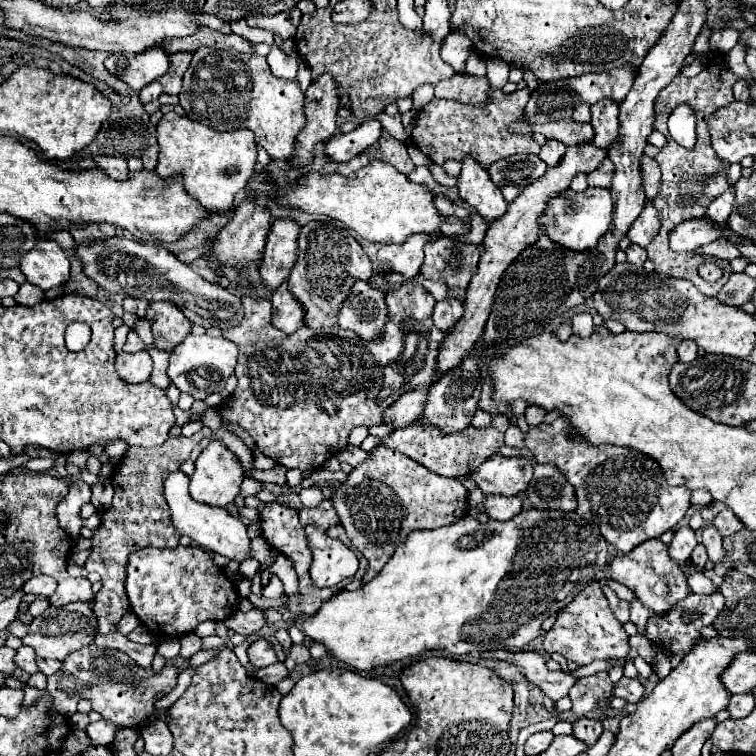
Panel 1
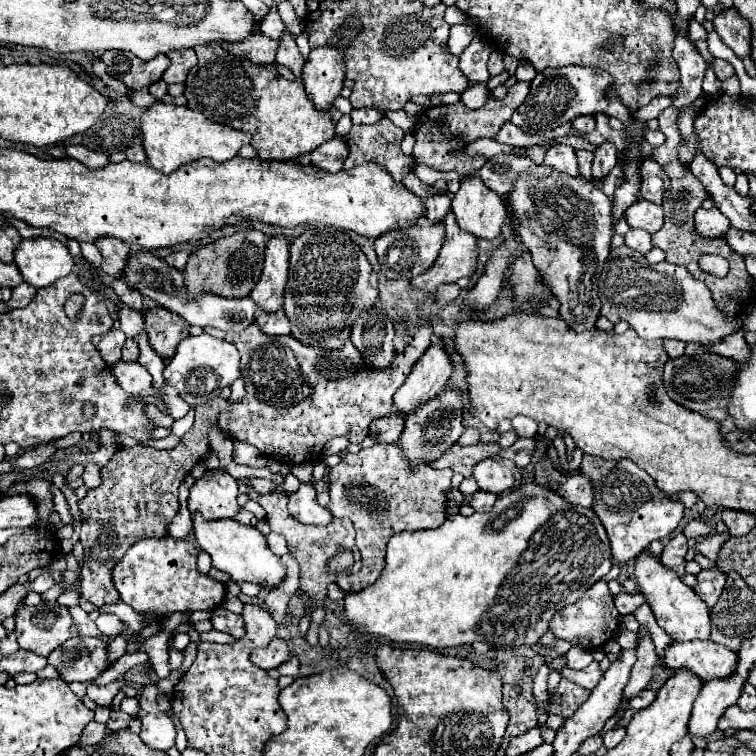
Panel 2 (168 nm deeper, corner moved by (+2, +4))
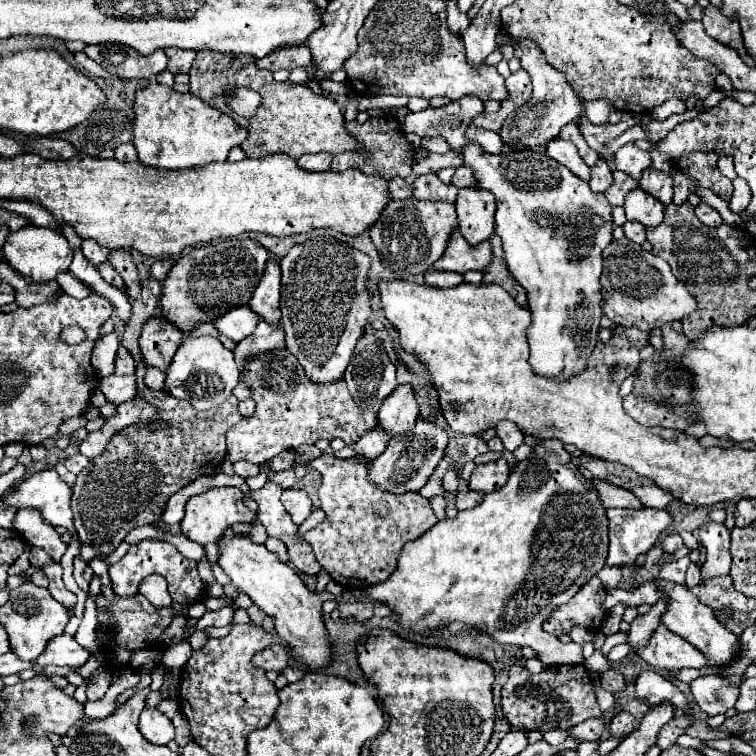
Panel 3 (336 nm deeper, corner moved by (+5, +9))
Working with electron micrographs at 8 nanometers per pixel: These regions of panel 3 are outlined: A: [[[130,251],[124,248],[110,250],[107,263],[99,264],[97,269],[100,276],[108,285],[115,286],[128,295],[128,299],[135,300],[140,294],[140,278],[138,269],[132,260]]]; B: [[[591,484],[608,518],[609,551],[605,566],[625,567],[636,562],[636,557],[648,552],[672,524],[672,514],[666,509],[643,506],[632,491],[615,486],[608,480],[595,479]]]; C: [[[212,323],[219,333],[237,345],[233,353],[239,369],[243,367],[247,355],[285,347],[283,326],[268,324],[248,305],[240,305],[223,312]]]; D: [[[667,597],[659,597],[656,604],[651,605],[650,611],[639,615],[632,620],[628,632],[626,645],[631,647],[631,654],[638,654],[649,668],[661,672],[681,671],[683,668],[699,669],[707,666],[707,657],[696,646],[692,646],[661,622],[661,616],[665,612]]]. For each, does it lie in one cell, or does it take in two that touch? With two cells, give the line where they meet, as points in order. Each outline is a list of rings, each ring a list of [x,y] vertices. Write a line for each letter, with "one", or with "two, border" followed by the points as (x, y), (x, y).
A: two, border (107, 263), (121, 277), (127, 292)
B: two, border (643, 507), (622, 508), (612, 506), (606, 509)
C: two, border (259, 318), (255, 328), (236, 344)
D: two, border (661, 623), (650, 638), (638, 653)

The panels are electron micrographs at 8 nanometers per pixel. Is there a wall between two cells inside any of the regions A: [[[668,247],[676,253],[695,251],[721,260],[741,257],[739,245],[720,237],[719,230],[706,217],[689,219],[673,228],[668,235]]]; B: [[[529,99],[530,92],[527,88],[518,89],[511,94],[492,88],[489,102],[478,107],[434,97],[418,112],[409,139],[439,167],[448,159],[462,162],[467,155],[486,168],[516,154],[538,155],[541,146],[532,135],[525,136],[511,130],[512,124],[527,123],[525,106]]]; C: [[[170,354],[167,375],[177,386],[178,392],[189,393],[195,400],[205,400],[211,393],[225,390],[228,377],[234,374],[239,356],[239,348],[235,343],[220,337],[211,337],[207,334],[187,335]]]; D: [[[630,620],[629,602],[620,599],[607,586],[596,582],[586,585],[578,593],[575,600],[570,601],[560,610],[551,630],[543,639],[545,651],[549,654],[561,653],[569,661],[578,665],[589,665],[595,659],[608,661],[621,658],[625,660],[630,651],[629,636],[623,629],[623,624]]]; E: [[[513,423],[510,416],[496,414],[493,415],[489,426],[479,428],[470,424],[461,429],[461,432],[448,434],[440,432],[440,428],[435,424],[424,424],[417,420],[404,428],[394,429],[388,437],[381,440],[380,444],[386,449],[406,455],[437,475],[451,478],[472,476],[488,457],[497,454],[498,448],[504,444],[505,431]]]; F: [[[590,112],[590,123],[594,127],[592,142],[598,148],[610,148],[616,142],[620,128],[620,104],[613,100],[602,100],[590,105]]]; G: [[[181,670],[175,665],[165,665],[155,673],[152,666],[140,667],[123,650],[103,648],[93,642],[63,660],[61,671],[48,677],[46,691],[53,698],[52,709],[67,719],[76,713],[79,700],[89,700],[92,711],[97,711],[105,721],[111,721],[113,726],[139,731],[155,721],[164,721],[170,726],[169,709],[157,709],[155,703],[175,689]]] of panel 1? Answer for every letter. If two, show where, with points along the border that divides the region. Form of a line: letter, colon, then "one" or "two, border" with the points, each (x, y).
A: two, border (719, 235), (715, 240), (693, 250)
B: one
C: one
D: two, border (602, 586), (601, 589), (610, 611), (622, 624)
E: one
F: one
G: one

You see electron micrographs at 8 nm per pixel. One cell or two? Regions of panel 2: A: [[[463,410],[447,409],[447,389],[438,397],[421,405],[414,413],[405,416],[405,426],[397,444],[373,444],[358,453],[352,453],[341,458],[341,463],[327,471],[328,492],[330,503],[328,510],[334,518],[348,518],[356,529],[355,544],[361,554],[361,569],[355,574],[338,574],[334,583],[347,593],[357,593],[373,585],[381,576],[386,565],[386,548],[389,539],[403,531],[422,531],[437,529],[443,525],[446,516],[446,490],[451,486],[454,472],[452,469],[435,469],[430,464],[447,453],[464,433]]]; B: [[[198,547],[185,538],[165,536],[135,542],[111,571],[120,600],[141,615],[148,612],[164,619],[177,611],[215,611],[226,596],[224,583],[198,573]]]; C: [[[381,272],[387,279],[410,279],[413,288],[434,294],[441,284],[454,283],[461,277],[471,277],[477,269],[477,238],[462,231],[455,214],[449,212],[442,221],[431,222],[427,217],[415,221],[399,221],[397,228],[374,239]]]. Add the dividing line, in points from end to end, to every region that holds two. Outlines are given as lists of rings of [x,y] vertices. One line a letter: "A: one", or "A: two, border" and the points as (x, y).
A: two, border (396, 444), (411, 467), (416, 467), (420, 464), (429, 465)
B: one
C: two, border (442, 221), (445, 234), (438, 255), (427, 270), (420, 272), (410, 280)

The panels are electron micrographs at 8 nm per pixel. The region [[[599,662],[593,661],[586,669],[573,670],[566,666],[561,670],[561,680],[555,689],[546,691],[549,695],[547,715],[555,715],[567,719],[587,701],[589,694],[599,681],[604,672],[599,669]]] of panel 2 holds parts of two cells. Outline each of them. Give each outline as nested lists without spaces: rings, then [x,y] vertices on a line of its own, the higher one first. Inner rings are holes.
[[[593,661],[586,669],[582,669],[581,671],[573,670],[571,667],[566,666],[561,670],[560,675],[570,681],[579,683],[583,688],[589,689],[589,691],[593,691],[603,678],[604,672],[599,668],[599,662]]]
[[[561,676],[559,685],[555,689],[546,691],[549,695],[549,707],[547,715],[555,715],[567,719],[587,701],[591,691],[585,689],[579,683],[570,681]]]

